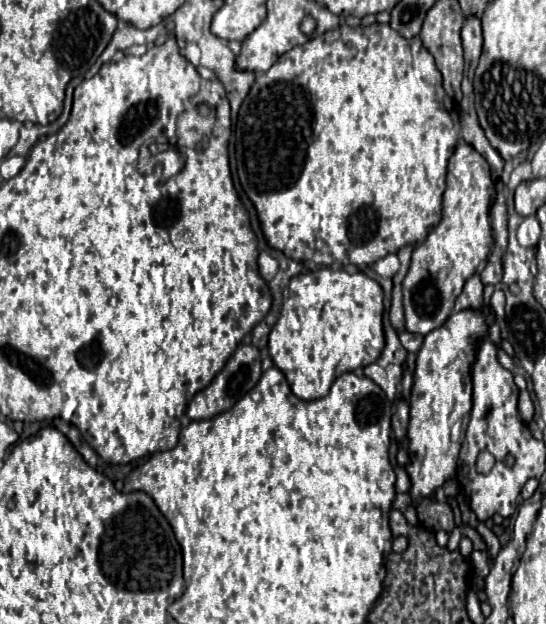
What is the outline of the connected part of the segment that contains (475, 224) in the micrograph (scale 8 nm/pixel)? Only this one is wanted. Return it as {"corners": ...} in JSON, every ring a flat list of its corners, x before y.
{"corners":[[460,144,448,162,442,220,428,234,426,242,412,252,412,264,402,282,406,332,424,336,430,330,440,328,454,310,454,302,460,296,464,282,488,258,492,244,488,222,488,204,494,194,492,184,486,158,470,144]]}

